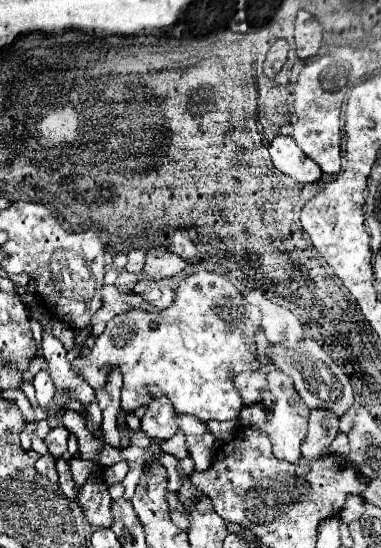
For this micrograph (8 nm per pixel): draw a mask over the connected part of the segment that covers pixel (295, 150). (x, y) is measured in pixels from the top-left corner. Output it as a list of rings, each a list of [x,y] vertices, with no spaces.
[[[275,136],[269,144],[269,154],[275,168],[297,182],[315,182],[323,174],[319,164],[305,156],[291,136]]]

